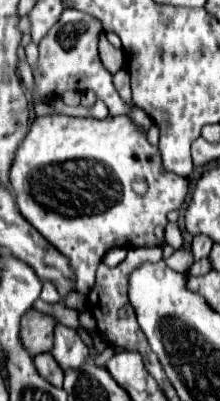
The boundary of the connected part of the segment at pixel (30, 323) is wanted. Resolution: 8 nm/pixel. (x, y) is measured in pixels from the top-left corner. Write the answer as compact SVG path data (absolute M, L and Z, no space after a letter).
M31 308L21 318L21 344L25 344L25 348L29 348L33 356L49 352L53 348L53 326L53 316L41 314Z

